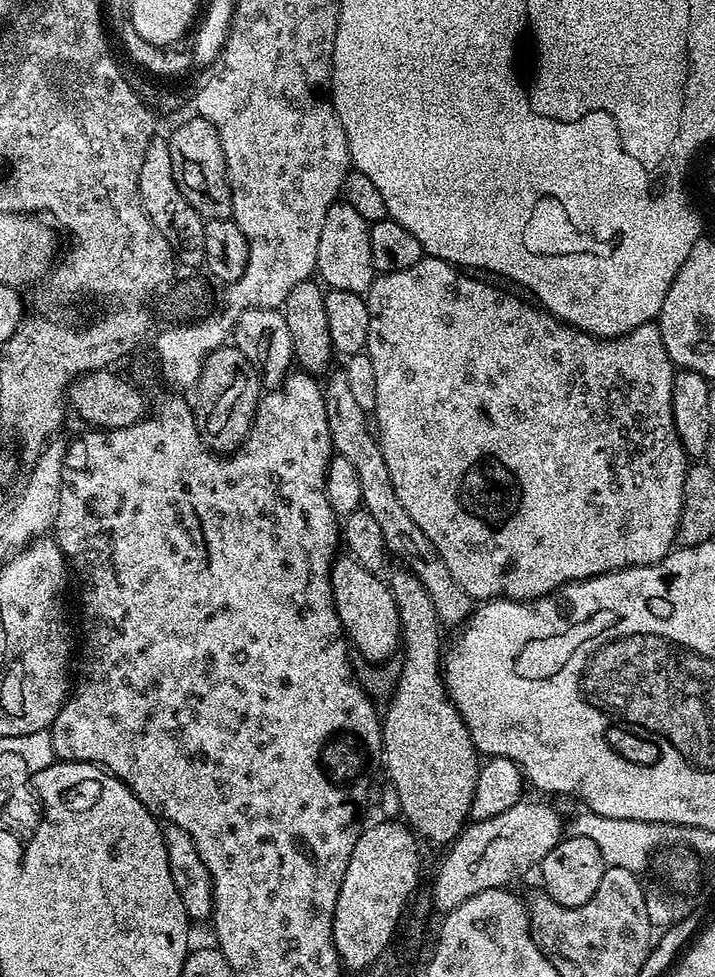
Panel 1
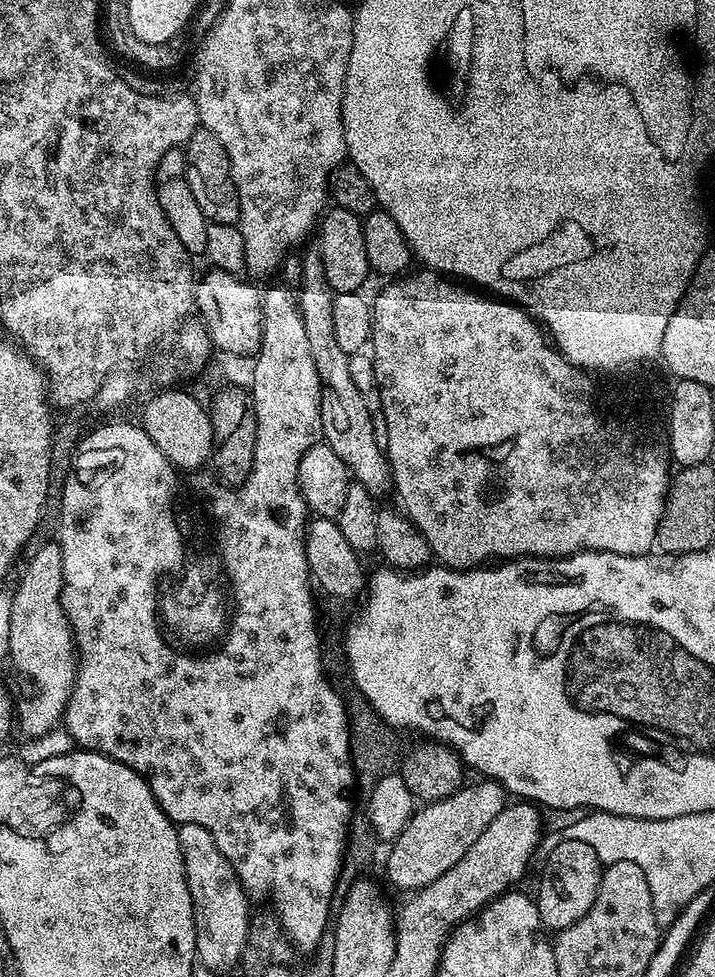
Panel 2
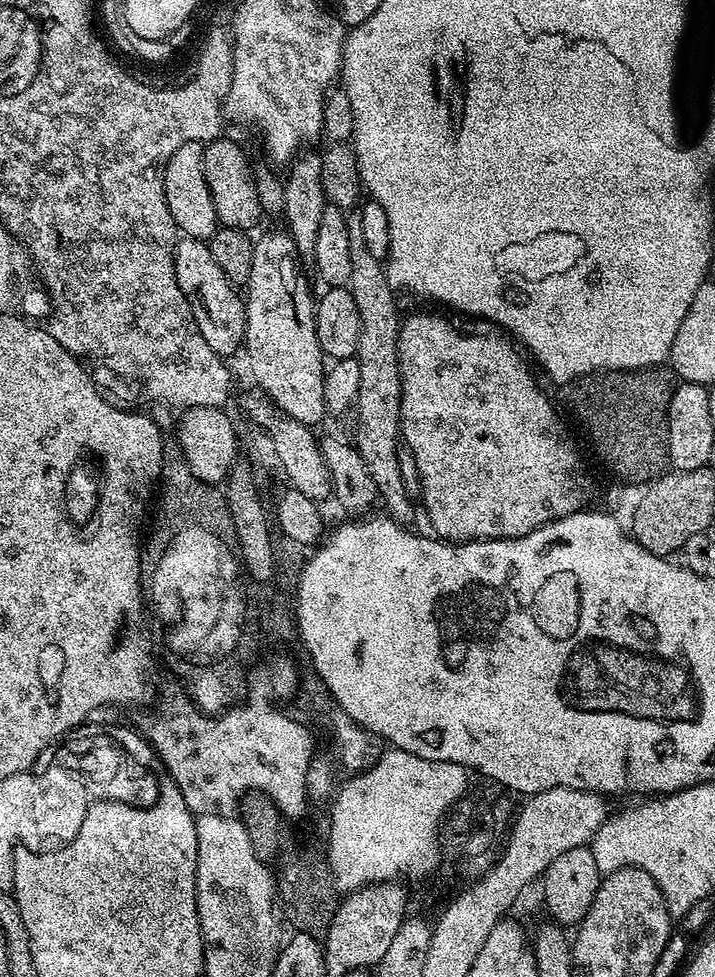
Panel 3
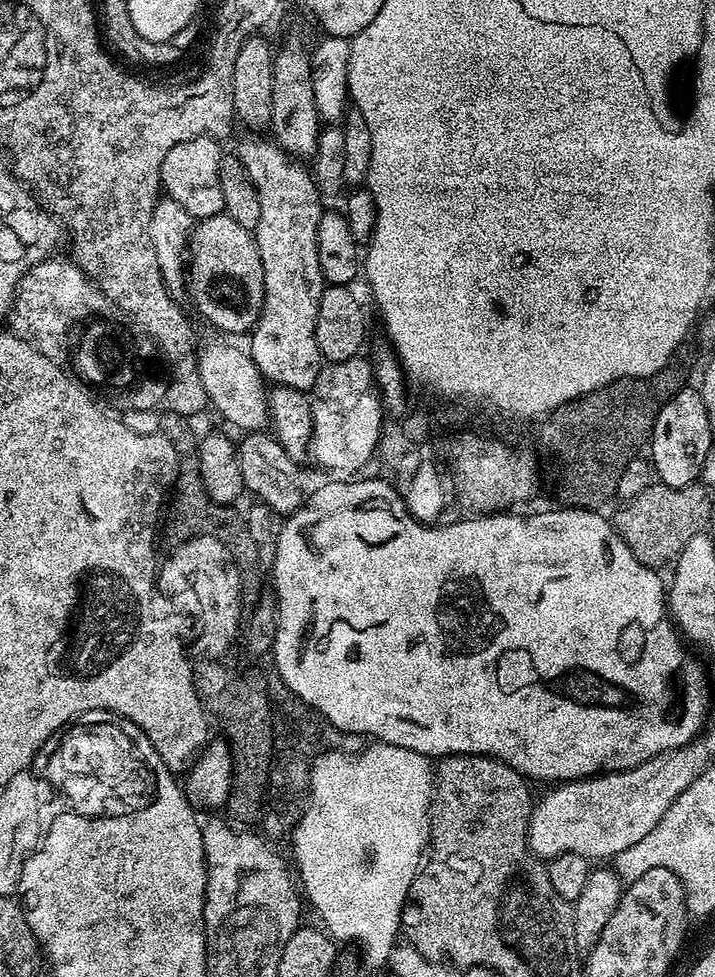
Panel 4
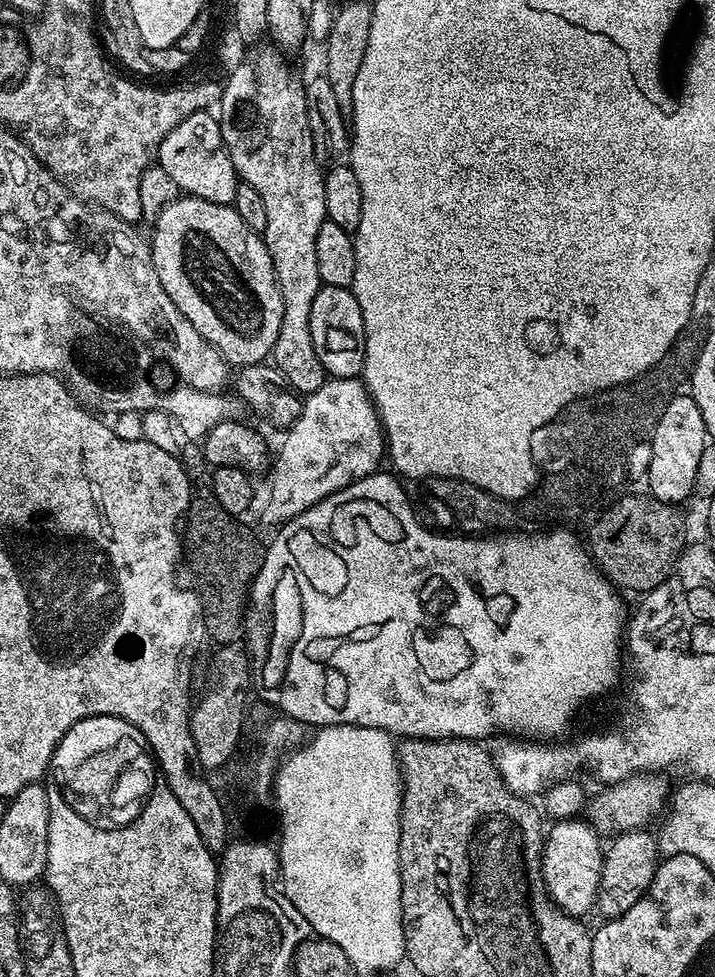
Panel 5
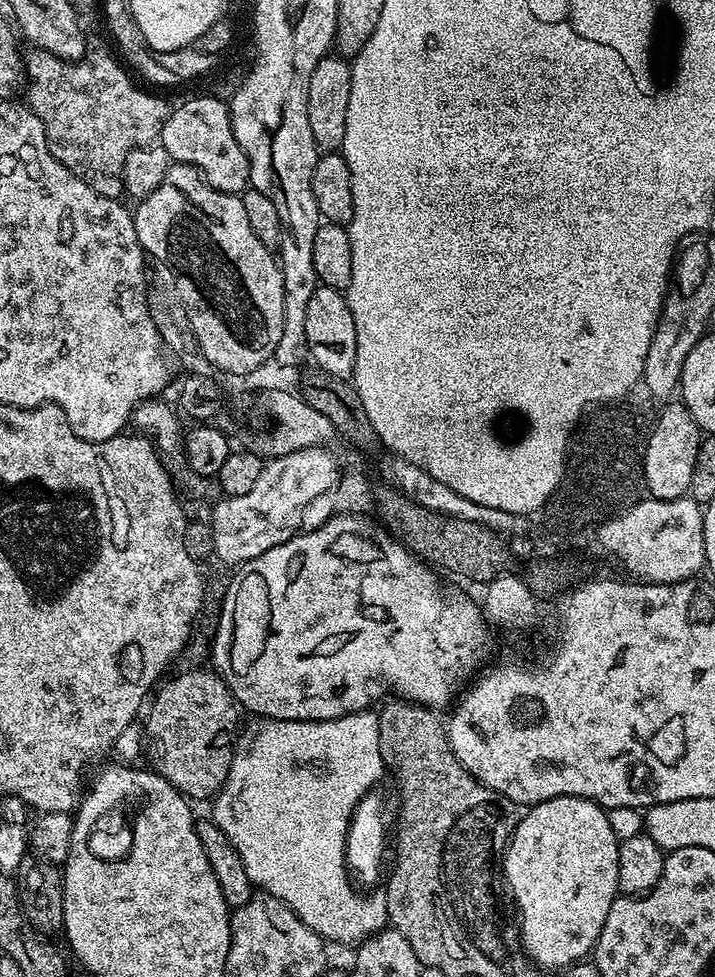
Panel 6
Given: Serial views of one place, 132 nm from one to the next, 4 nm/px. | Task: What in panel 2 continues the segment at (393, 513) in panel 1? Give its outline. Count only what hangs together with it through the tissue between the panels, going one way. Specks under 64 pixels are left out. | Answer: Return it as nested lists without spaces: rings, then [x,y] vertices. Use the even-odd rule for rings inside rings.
[[[319,247],[307,248],[303,249],[305,252],[300,256],[302,274],[295,295],[310,354],[314,358],[314,370],[318,370],[322,440],[330,446],[330,450],[334,450],[334,454],[338,454],[338,458],[342,458],[342,462],[346,462],[348,475],[354,478],[355,483],[366,486],[372,496],[383,498],[394,488],[392,467],[388,464],[385,445],[378,435],[377,421],[376,424],[372,421],[372,412],[364,401],[367,400],[365,393],[360,392],[358,386],[354,386],[354,378],[350,378],[350,362],[346,350],[339,348],[334,339],[334,293],[330,282],[326,282],[326,266],[322,262],[322,254]]]

